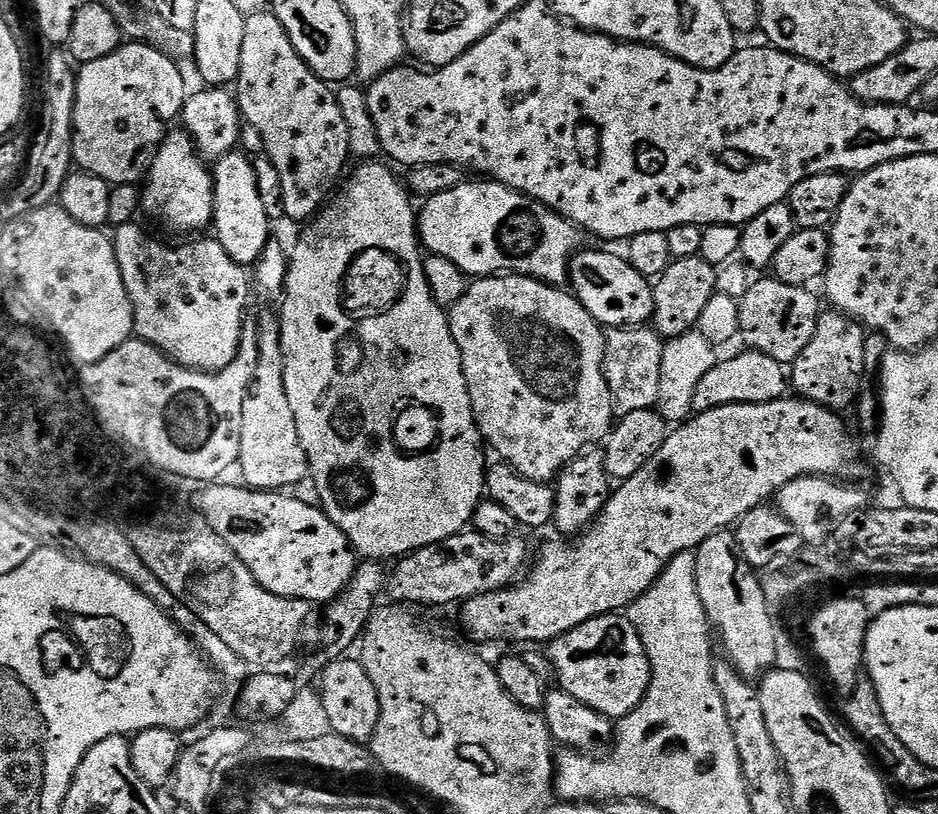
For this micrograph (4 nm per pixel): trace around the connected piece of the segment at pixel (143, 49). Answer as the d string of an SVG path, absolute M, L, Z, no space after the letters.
M124 42L120 49L98 62L79 65L74 98L74 138L72 158L75 167L105 180L110 186L139 185L145 179L153 155L166 135L164 120L172 120L184 111L186 87L177 61L146 43Z

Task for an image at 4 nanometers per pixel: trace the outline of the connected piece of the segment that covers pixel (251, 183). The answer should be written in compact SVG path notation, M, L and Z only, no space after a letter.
M237 150L215 161L212 173L215 186L212 228L216 230L215 239L236 264L245 268L255 265L271 237L272 221L263 209L262 198L259 197L252 160Z

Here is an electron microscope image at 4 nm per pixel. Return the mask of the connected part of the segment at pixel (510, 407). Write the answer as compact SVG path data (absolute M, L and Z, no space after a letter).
M501 274L499 276L482 276L469 283L466 294L458 298L448 312L448 325L454 334L454 342L458 342L458 350L462 358L462 370L466 374L466 386L470 390L470 406L474 410L476 428L480 439L489 449L497 452L503 463L509 464L518 474L543 484L555 481L560 471L565 468L581 452L599 445L614 427L614 405L610 386L604 377L604 338L605 329L582 306L571 291L563 287L546 284L543 280L535 280L532 276Z

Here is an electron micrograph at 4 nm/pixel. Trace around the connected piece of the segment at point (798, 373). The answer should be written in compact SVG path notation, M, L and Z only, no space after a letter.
M835 310L821 311L814 330L814 338L810 338L806 350L802 350L802 354L798 354L798 358L793 360L790 365L790 384L793 389L796 387L795 395L815 404L821 404L823 408L844 410L840 408L850 407L851 409L857 403L862 392L860 379L866 376L865 351L863 349L865 335L864 325L859 324L857 320L852 320L844 313Z

